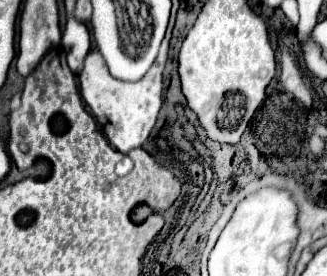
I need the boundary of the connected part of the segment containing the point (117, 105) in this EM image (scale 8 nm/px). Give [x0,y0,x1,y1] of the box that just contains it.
[78,37,168,153]

